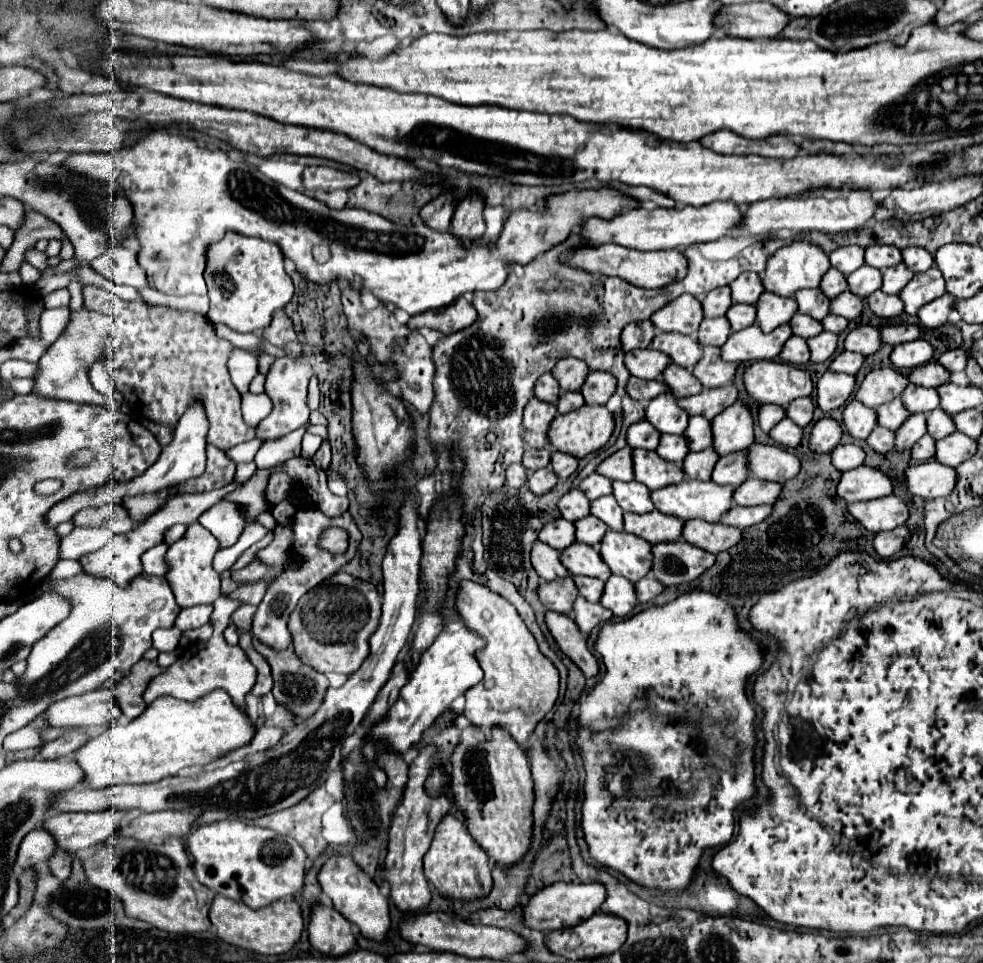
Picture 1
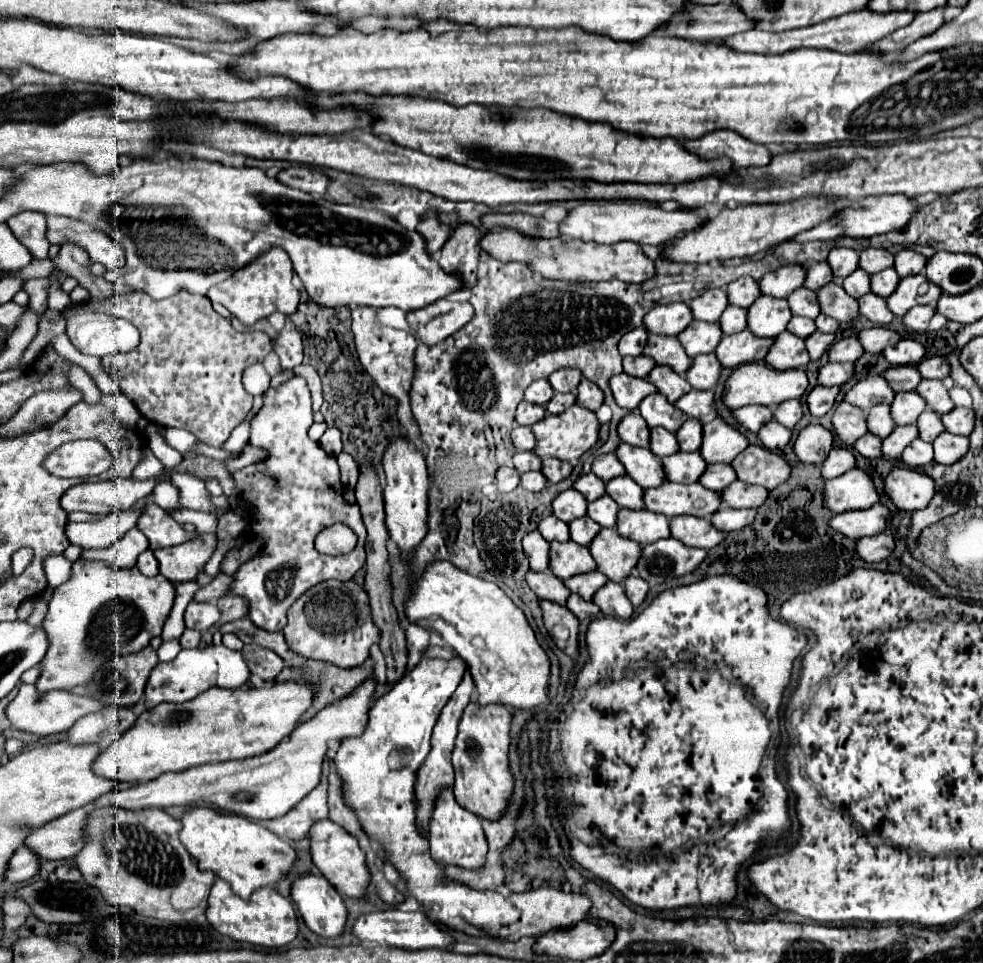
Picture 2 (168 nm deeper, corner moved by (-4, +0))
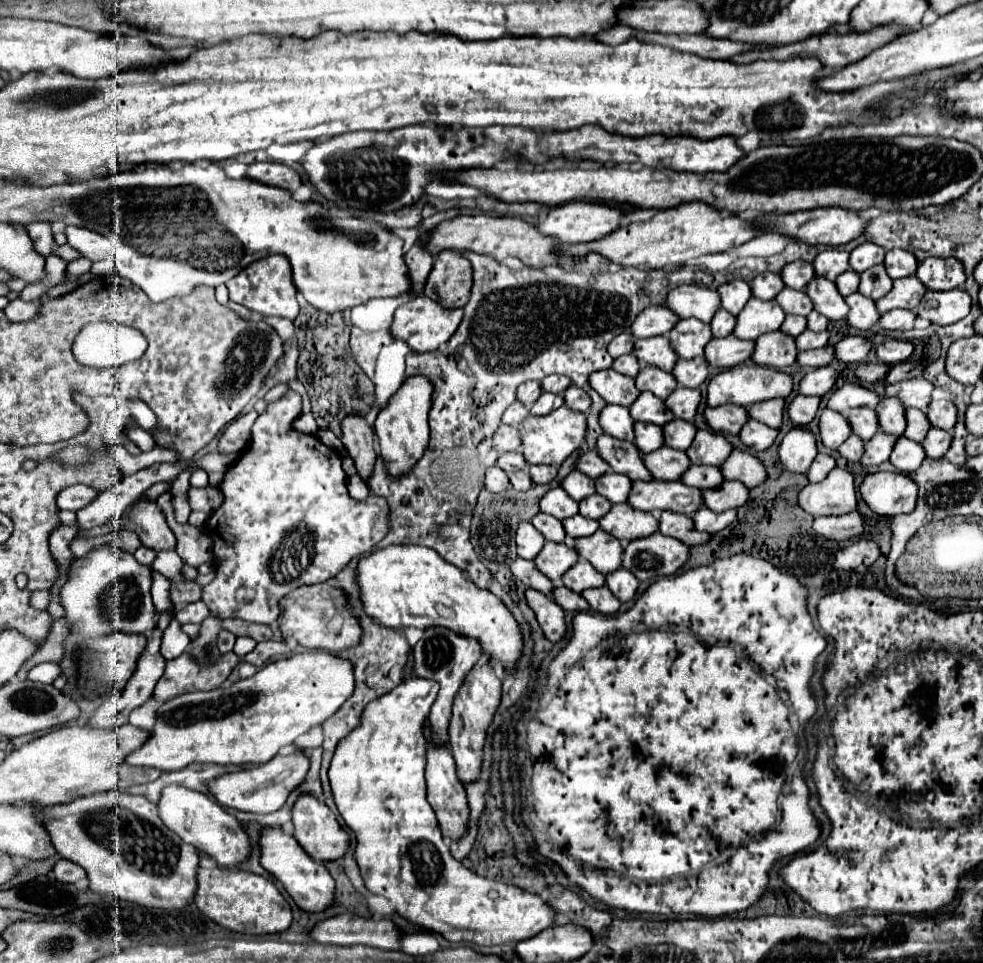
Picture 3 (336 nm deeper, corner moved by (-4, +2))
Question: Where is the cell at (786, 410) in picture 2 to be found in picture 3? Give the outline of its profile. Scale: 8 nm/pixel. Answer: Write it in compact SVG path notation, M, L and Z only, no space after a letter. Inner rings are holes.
M774 398L774 400L766 400L766 402L758 402L750 408L746 408L748 418L758 420L770 428L780 428L782 416L784 416L784 400L782 398Z

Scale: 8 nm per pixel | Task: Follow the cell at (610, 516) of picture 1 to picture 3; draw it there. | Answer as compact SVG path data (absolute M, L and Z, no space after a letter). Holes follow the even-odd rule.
M592 494L590 498L584 498L578 504L580 504L580 514L586 518L592 518L592 520L600 520L612 508L612 504L606 498L602 498L600 494Z

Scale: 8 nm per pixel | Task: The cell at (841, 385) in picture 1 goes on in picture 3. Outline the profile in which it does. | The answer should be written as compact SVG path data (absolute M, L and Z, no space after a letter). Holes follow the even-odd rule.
M796 396L790 406L786 408L786 414L792 424L796 426L806 426L808 422L814 420L816 410L818 410L820 398L818 396Z

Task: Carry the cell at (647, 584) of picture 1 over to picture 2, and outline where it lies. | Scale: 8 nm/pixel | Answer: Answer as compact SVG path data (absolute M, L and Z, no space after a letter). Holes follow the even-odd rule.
M632 574L632 576L626 578L624 588L626 588L626 594L628 594L630 602L632 602L634 606L640 606L640 604L644 602L648 590L650 590L650 584L646 584L646 580L642 580L640 576Z

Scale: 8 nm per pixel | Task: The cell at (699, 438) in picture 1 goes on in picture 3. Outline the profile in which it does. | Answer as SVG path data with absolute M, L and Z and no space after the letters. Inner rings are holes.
M674 418L670 422L666 422L666 426L662 426L664 432L664 444L676 450L686 450L696 434L696 426L692 422Z

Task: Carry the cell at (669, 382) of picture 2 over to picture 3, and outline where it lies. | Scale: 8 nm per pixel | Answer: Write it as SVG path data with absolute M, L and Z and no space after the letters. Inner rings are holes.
M646 366L644 370L640 370L634 382L640 392L652 392L660 400L666 400L672 394L672 390L678 386L672 374L658 370L656 366Z

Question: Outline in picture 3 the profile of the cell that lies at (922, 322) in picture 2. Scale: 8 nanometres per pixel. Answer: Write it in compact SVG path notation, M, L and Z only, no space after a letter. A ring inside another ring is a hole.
M890 310L880 316L878 328L882 330L912 330L916 314L910 310Z

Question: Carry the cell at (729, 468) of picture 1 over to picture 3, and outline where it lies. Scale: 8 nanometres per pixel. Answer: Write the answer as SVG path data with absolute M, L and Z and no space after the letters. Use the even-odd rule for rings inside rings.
M690 466L690 470L686 470L686 474L682 474L680 482L684 482L686 486L692 486L692 482L702 482L702 484L696 486L696 488L704 490L704 488L714 488L716 484L720 486L720 484L722 484L722 474L720 474L720 470L718 470L716 466Z

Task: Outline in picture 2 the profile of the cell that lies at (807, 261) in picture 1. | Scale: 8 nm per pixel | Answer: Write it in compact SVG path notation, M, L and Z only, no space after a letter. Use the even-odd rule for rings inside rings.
M798 262L784 264L782 268L768 272L760 280L760 290L762 294L774 296L774 298L788 298L790 292L804 286L804 278L806 278L806 266Z

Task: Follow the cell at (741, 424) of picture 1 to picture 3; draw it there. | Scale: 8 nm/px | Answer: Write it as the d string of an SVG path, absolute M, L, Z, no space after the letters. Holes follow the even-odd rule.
M698 430L692 446L686 450L686 456L692 464L720 466L732 452L732 444L726 442L722 434L712 430ZM700 446L700 448L698 448Z

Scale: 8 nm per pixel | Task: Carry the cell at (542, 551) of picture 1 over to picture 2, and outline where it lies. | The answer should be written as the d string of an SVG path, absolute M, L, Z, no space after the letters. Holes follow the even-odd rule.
M538 530L530 532L522 540L522 544L524 544L526 558L530 560L530 568L534 572L544 572L550 568L550 544L542 540L542 534Z

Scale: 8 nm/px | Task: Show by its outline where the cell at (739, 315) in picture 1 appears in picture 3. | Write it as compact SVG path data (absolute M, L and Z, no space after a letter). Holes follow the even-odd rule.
M722 308L714 314L714 318L712 318L712 322L710 322L712 334L714 334L716 338L722 338L722 336L732 334L732 328L734 328L734 326L736 326L736 318L734 318L730 312L722 310Z

